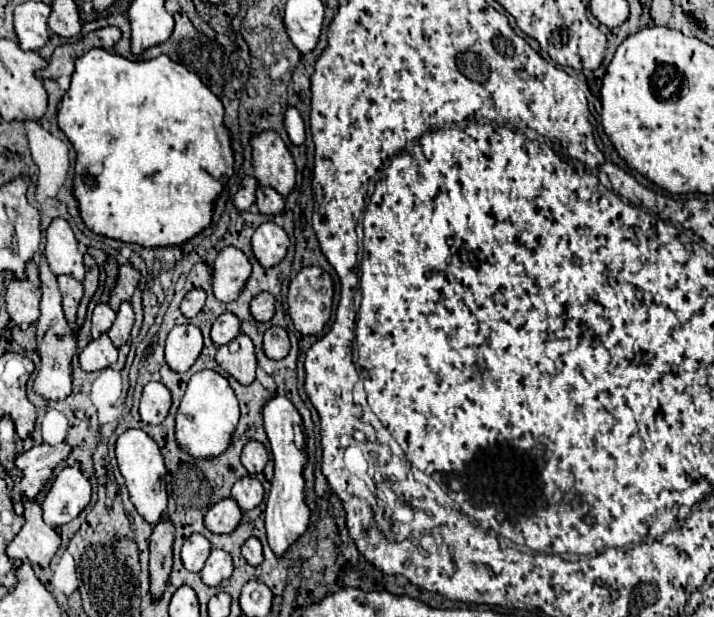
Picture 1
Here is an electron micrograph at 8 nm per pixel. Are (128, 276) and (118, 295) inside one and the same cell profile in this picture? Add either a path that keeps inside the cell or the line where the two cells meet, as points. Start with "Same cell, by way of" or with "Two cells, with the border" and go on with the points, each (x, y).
Same cell, by way of (121, 286)

